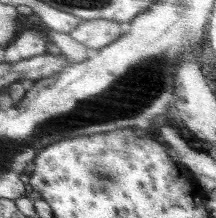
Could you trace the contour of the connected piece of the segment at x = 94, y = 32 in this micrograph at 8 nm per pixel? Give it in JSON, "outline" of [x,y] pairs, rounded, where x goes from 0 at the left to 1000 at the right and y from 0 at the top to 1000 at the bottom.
{"outline":[[[435,87],[380,101],[324,165],[398,206],[426,243],[514,206],[606,138],[606,106],[519,87]]]}

